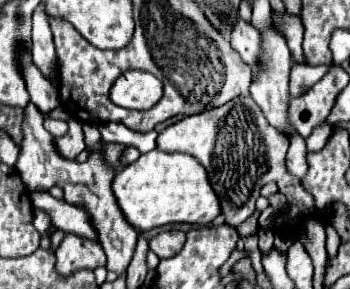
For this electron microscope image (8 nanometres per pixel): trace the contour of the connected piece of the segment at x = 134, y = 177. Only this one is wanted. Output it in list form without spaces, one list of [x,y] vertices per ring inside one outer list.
[[[151,150],[141,154],[137,162],[119,170],[113,178],[113,194],[125,216],[125,220],[141,232],[151,228],[171,224],[171,222],[189,222],[205,226],[215,216],[219,216],[219,200],[209,186],[205,168],[189,154],[165,154]]]

